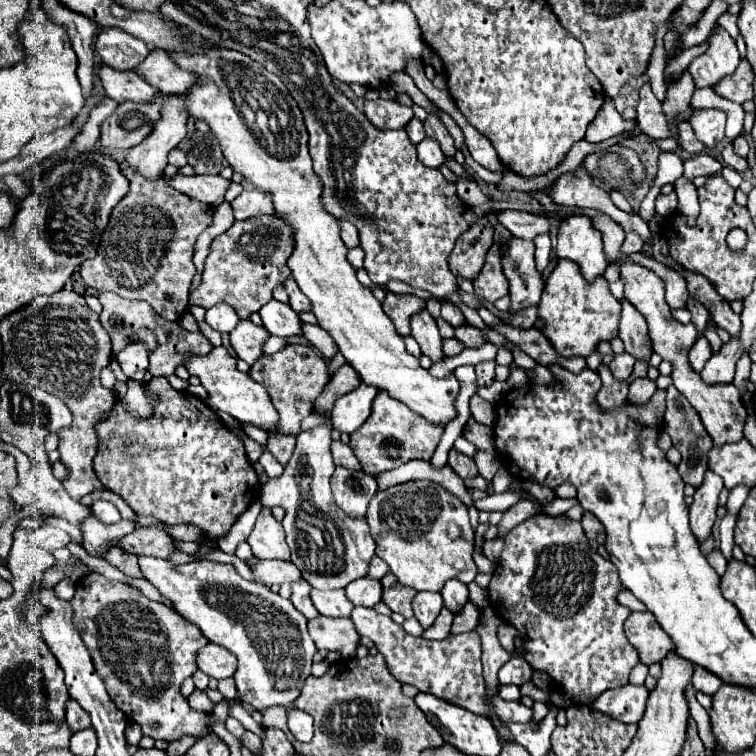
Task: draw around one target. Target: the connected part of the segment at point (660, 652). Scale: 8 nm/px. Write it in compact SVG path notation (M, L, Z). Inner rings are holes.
M632 612L626 620L626 638L638 650L640 660L650 666L662 662L668 652L674 650L672 638L660 628L650 612Z

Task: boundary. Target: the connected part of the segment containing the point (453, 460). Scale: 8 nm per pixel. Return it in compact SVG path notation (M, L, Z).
M450 448L450 452L448 452L448 466L450 466L462 480L478 476L478 470L476 470L476 466L474 466L474 460L468 458L468 456L464 456L464 454L460 454L456 448Z

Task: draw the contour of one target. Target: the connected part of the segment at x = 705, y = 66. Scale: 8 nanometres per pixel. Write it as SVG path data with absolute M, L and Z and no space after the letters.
M714 26L708 36L708 50L690 62L688 72L692 72L694 84L704 88L732 74L738 62L740 54L734 38L722 26Z

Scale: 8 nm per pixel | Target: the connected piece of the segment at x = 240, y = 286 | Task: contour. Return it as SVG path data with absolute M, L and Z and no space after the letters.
M254 216L244 222L234 222L224 234L214 238L202 282L190 292L190 304L212 308L218 302L226 302L236 310L240 320L250 318L262 304L272 300L272 290L290 276L286 260L292 254L292 248L292 228L276 216Z

